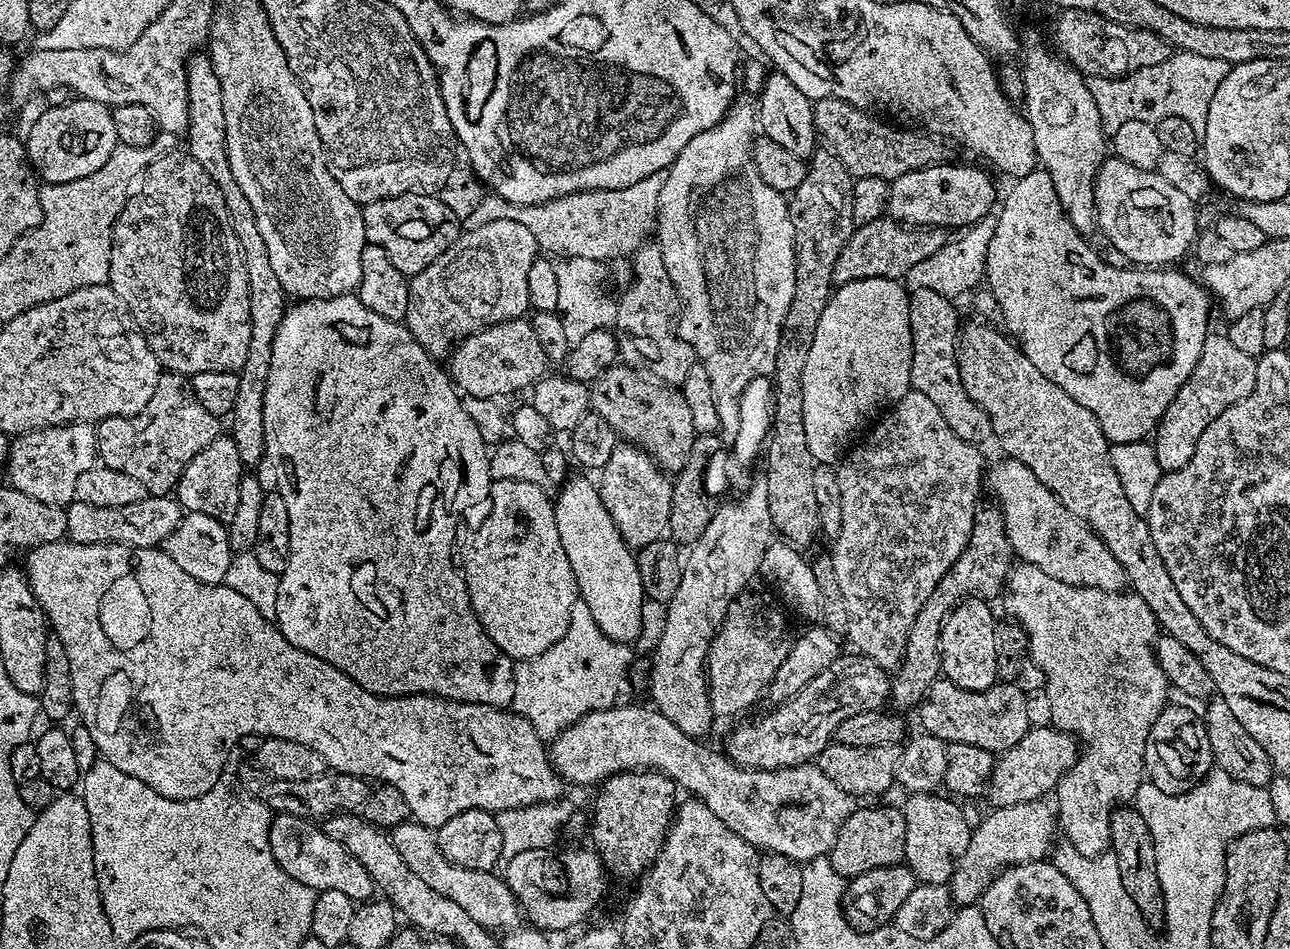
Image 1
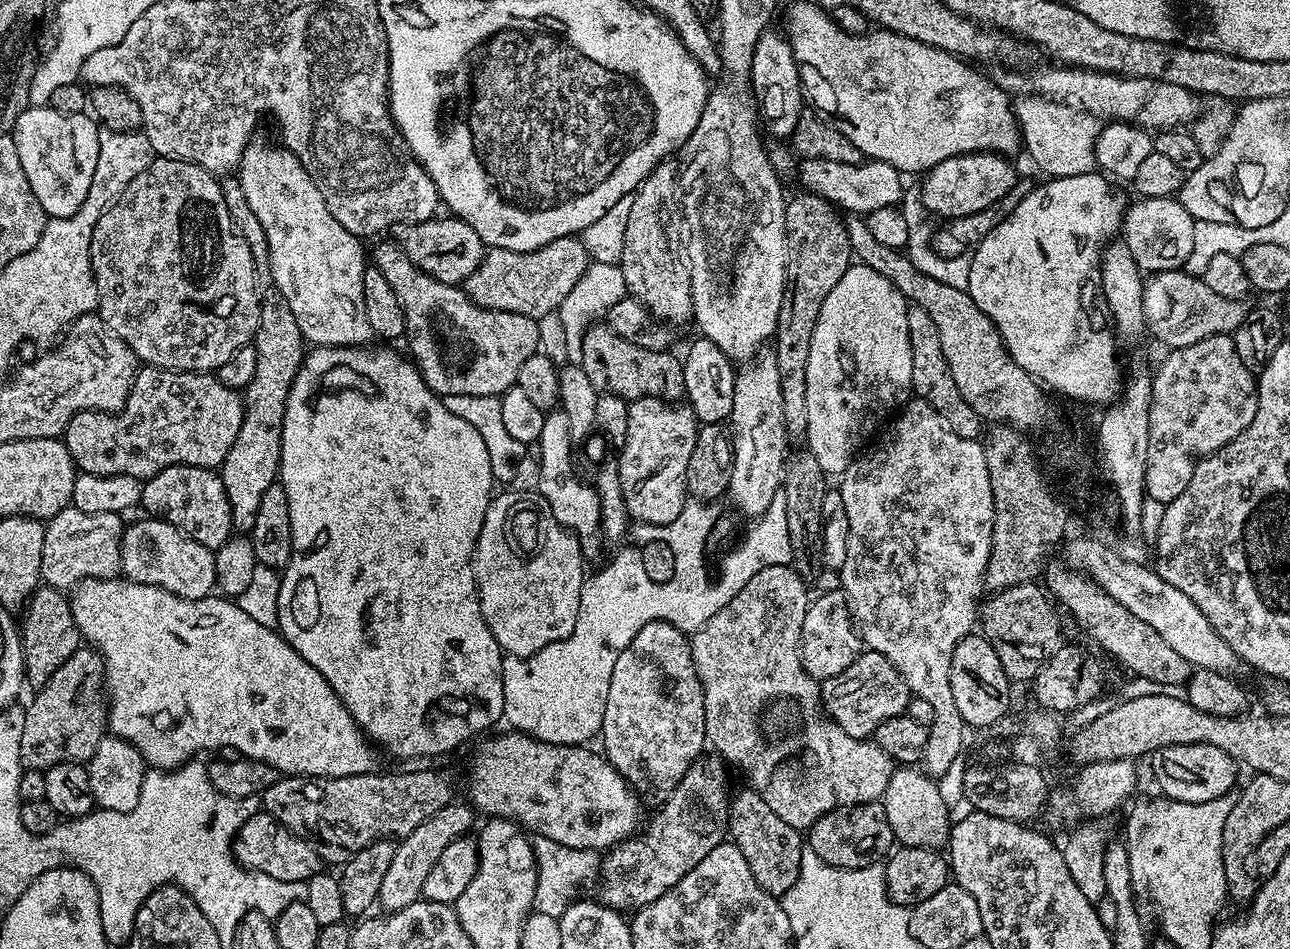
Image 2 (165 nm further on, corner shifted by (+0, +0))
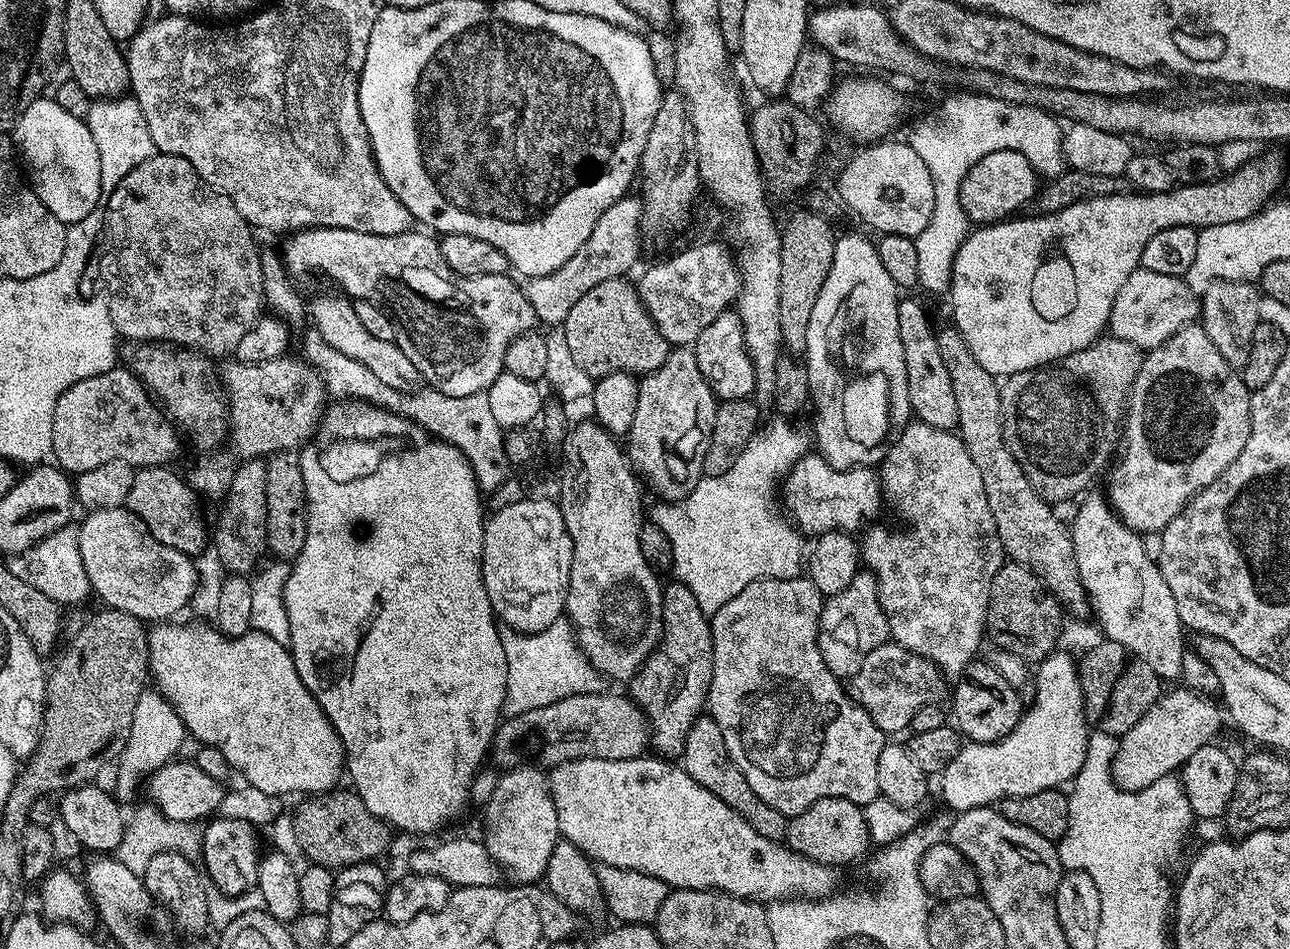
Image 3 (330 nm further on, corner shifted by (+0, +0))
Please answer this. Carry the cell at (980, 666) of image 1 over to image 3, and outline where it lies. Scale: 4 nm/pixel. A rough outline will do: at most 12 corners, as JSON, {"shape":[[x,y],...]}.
{"shape":[[988,662],[955,681],[955,727],[989,744],[1018,726],[1022,700]]}

